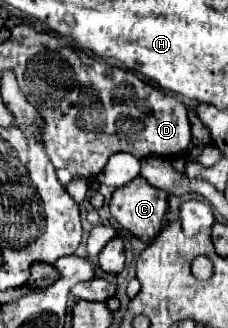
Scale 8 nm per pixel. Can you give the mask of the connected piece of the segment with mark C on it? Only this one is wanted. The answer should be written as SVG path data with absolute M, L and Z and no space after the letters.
M137 177L137 181L131 181L131 185L113 191L109 209L121 229L139 241L149 243L165 223L167 193L147 185L143 177Z

